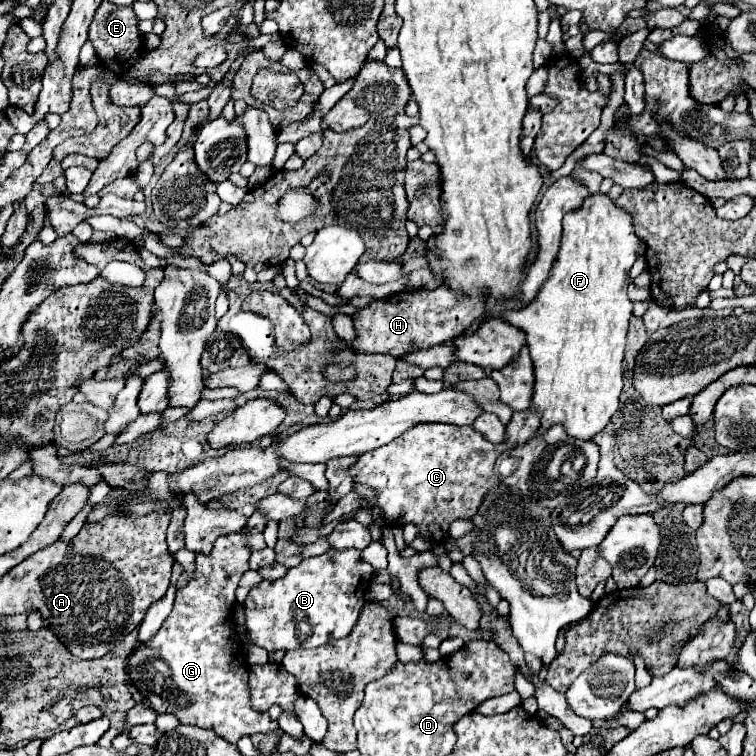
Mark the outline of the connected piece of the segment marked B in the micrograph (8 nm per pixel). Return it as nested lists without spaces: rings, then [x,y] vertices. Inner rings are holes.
[[[329,548],[321,556],[303,560],[281,580],[263,580],[245,600],[245,628],[253,644],[267,652],[289,652],[291,648],[317,648],[327,644],[327,640],[347,636],[359,620],[359,612],[365,604],[365,588],[373,580],[373,572],[375,570],[361,560],[359,550]]]

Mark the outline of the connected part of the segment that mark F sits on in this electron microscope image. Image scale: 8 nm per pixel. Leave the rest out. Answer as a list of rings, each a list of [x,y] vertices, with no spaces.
[[[595,194],[595,196],[589,196],[583,204],[583,208],[579,208],[579,212],[569,212],[565,218],[563,218],[563,238],[561,238],[561,250],[557,254],[557,260],[553,264],[553,270],[551,270],[551,276],[549,280],[543,284],[541,292],[539,292],[530,304],[525,308],[519,310],[505,310],[501,314],[501,320],[509,322],[511,326],[517,326],[521,330],[525,331],[527,344],[531,358],[533,358],[533,366],[535,366],[535,396],[531,400],[531,410],[537,410],[541,412],[541,430],[547,430],[551,424],[563,424],[567,428],[567,434],[573,436],[573,438],[579,438],[579,440],[591,440],[599,428],[607,426],[607,422],[611,420],[611,416],[617,412],[617,406],[619,406],[619,394],[621,394],[621,388],[623,388],[623,368],[621,368],[621,362],[623,362],[623,352],[625,352],[625,336],[627,336],[629,328],[629,318],[631,318],[631,300],[627,298],[627,286],[629,286],[629,270],[631,266],[635,264],[637,260],[637,250],[639,246],[639,238],[635,236],[635,230],[633,230],[633,222],[631,222],[631,214],[629,212],[623,212],[621,208],[615,206],[615,202],[611,202],[605,194]]]

